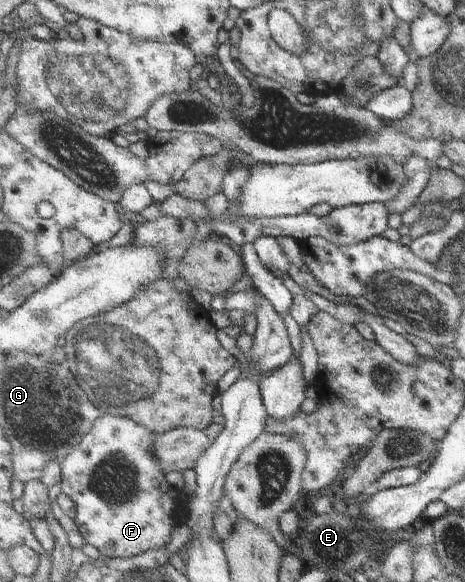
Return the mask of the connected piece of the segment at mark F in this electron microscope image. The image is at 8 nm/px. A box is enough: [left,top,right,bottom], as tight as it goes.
[59,415,189,558]

